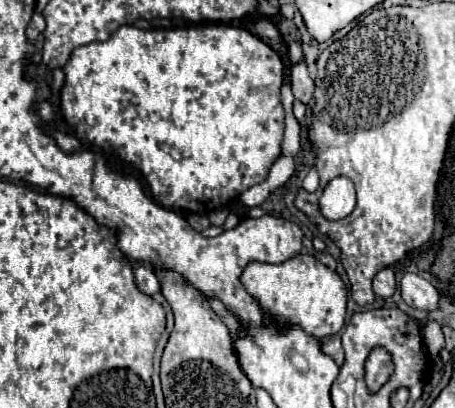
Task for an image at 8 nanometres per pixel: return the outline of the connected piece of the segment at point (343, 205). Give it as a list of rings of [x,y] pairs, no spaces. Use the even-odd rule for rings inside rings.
[[[336,177],[320,197],[320,211],[326,219],[338,221],[348,217],[356,207],[356,189],[348,177]]]

